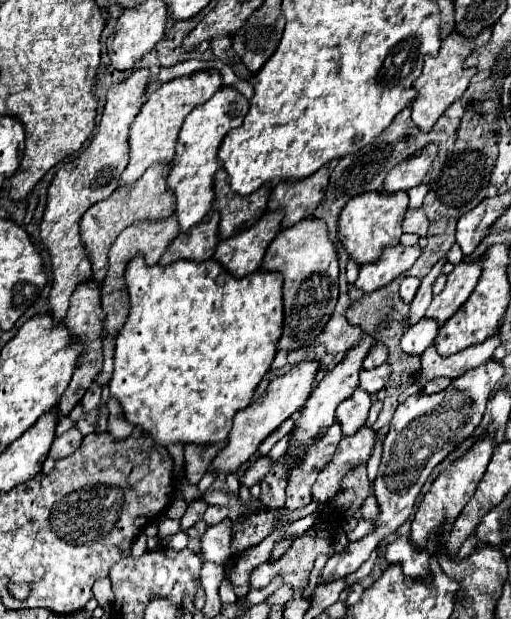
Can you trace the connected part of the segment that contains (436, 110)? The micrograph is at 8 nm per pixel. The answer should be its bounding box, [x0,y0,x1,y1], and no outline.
[411,30,489,132]

